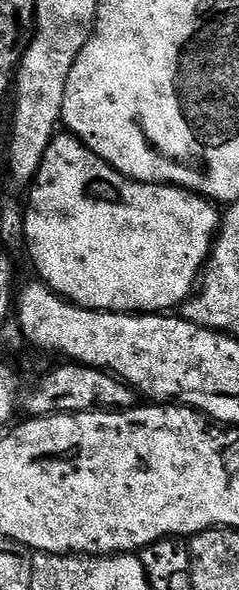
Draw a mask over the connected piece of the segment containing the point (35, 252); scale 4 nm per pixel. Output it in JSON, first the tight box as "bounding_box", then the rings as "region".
{"bounding_box":[24,131,221,315],"region":[[[68,131],[58,132],[53,142],[43,155],[43,163],[39,167],[37,177],[28,190],[29,205],[24,206],[25,243],[27,257],[33,260],[42,282],[48,285],[58,297],[80,305],[82,309],[99,309],[110,313],[131,313],[134,315],[161,315],[166,311],[176,310],[185,304],[195,292],[205,260],[209,258],[209,250],[213,248],[214,240],[221,223],[221,213],[218,206],[192,189],[179,189],[175,185],[149,185],[145,181],[132,181],[123,176],[119,170],[113,169],[99,155],[95,155],[77,137]]]}

